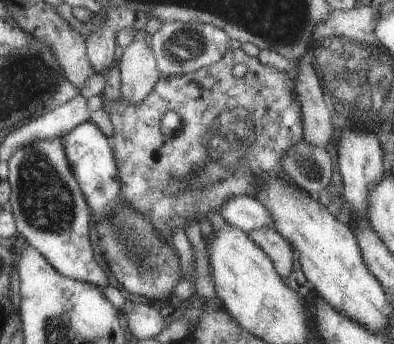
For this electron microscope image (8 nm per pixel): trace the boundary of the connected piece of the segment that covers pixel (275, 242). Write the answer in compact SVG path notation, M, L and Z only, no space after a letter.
M264 226L248 231L247 234L271 256L280 275L286 278L293 274L292 268L297 254L294 245L282 233L277 232L272 226Z

